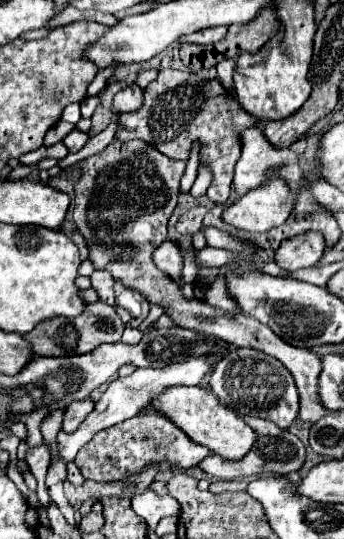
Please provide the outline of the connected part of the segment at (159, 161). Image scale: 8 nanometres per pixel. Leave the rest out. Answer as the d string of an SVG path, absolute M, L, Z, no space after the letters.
M112 139L112 143L92 155L86 157L82 161L78 161L74 165L74 169L80 171L80 179L76 181L76 205L74 205L74 223L78 225L80 233L84 235L88 249L90 249L90 259L94 263L96 269L108 269L114 279L122 281L124 285L138 289L142 295L146 295L146 299L150 303L160 303L170 307L166 313L180 325L192 331L200 331L200 333L210 333L216 335L218 339L224 339L236 347L252 347L256 351L262 351L266 355L276 357L278 361L282 361L286 365L286 369L290 369L292 377L296 379L296 387L298 387L298 395L300 395L300 415L298 419L302 419L302 423L316 423L320 421L328 411L320 401L318 395L318 379L320 379L320 371L322 371L322 361L320 357L316 357L314 353L310 353L308 349L300 349L294 345L284 343L282 339L278 339L278 335L274 335L274 331L270 331L270 327L258 323L254 317L250 315L238 315L238 319L230 319L230 315L222 315L222 311L214 311L214 307L206 307L206 303L202 303L200 299L194 301L186 301L180 293L180 289L176 287L176 283L166 277L162 271L158 271L158 267L152 261L152 253L154 249L168 239L168 219L176 207L176 199L178 199L178 185L180 185L180 177L184 173L186 161L174 161L166 155L162 155L156 147L152 147L146 141L134 139L134 141L118 141Z

